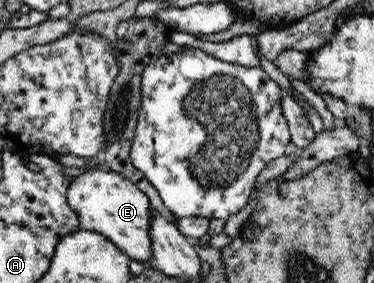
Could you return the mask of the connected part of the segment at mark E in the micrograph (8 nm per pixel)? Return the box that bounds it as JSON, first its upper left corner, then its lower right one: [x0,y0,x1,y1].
[67,164,154,266]

